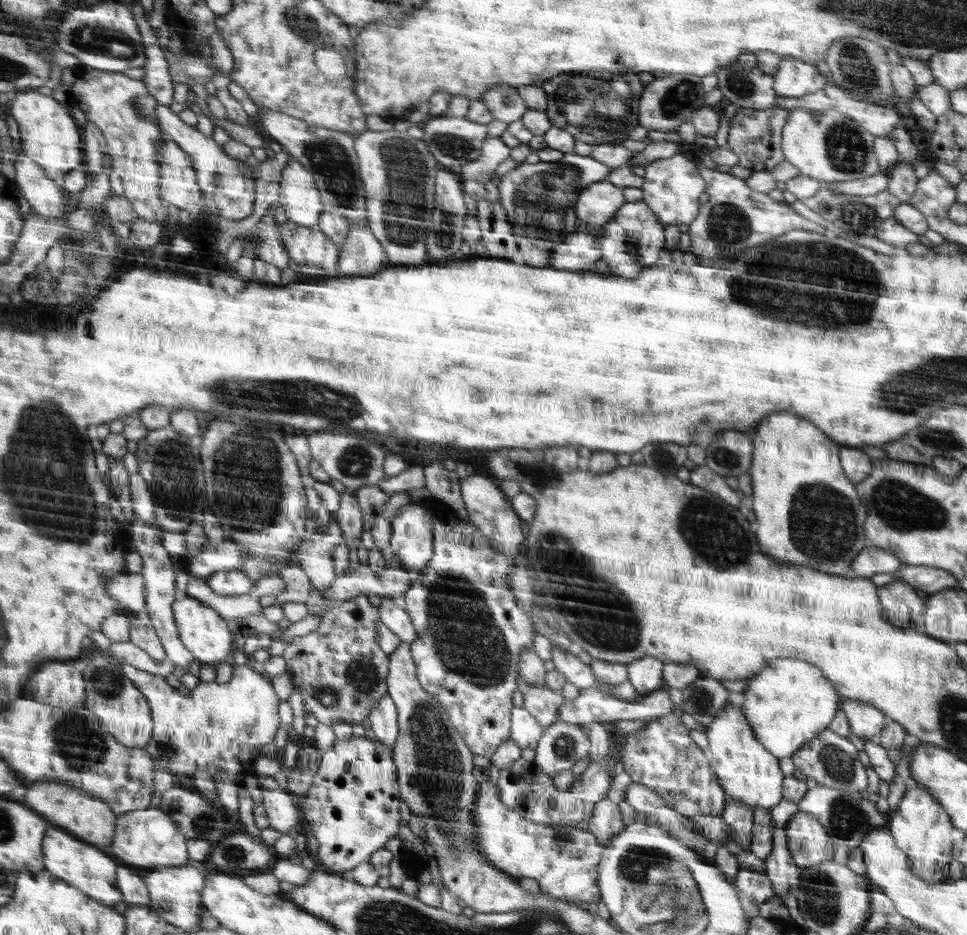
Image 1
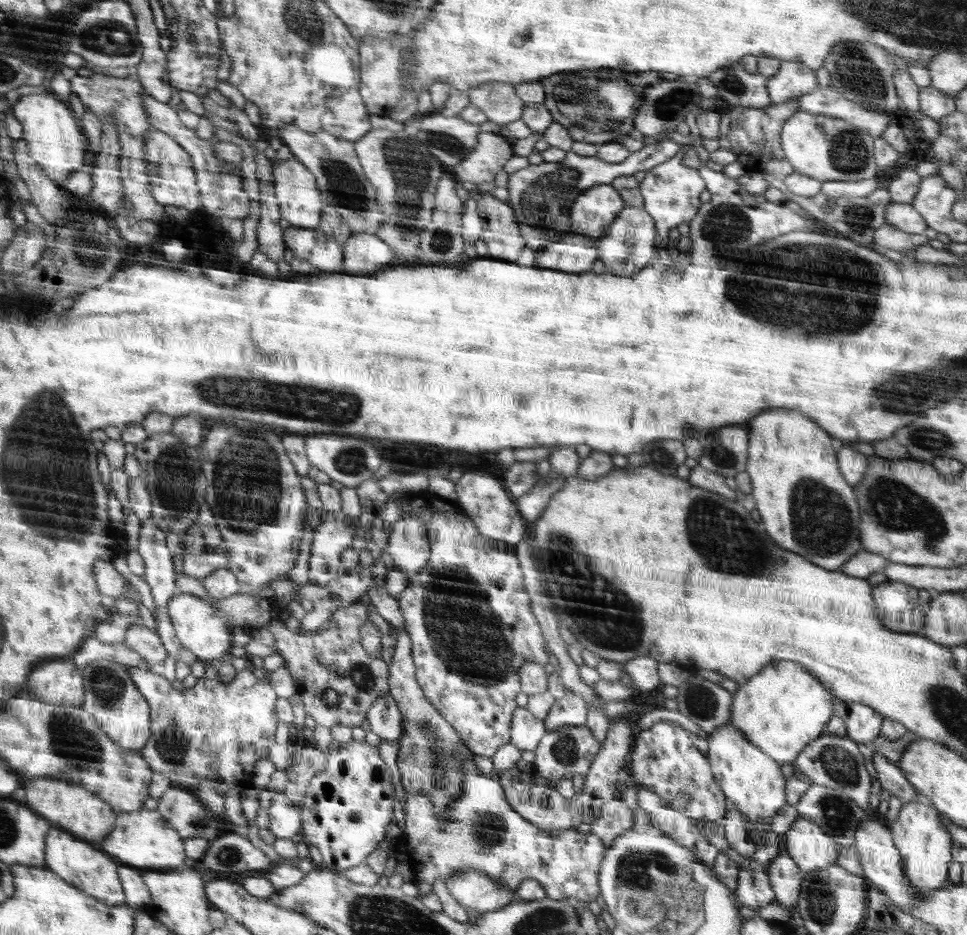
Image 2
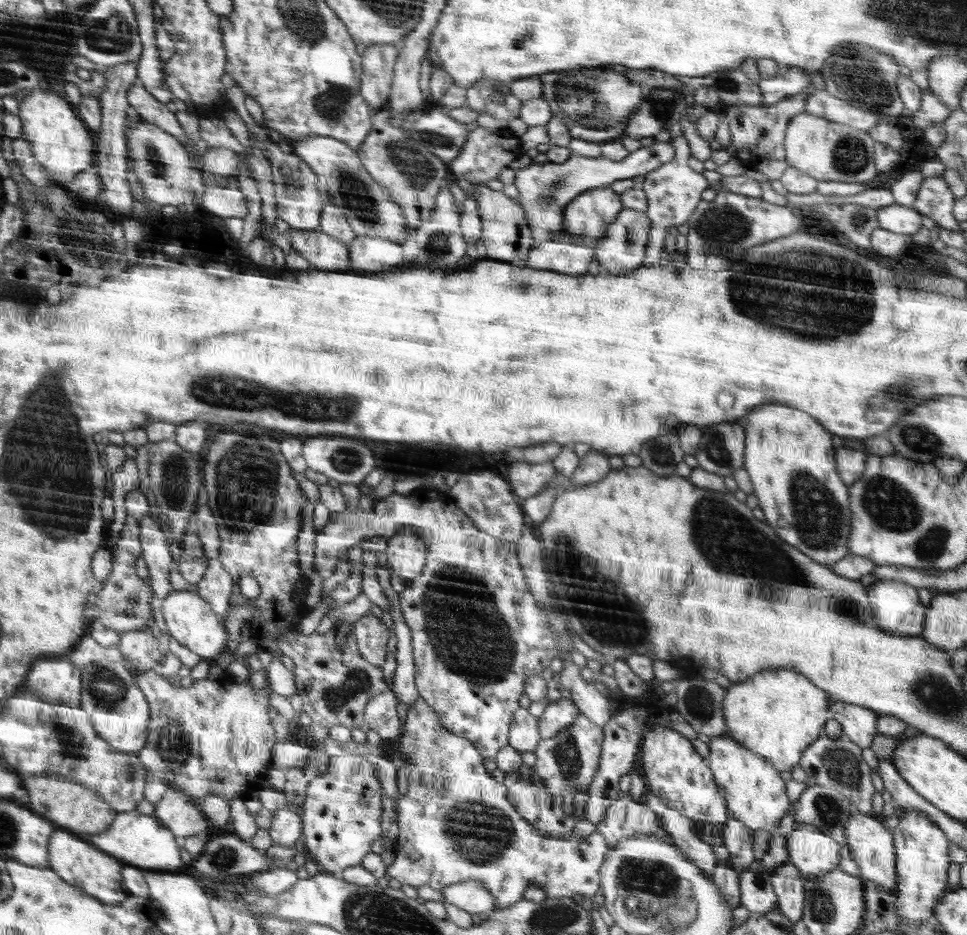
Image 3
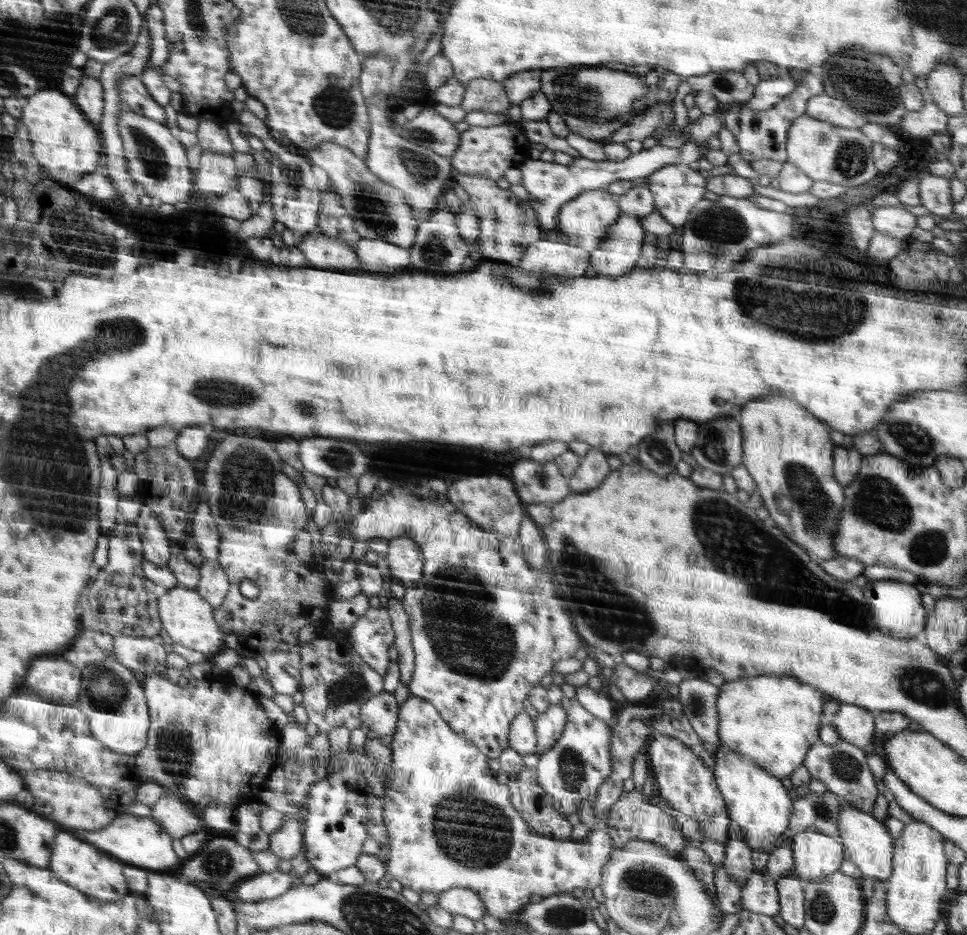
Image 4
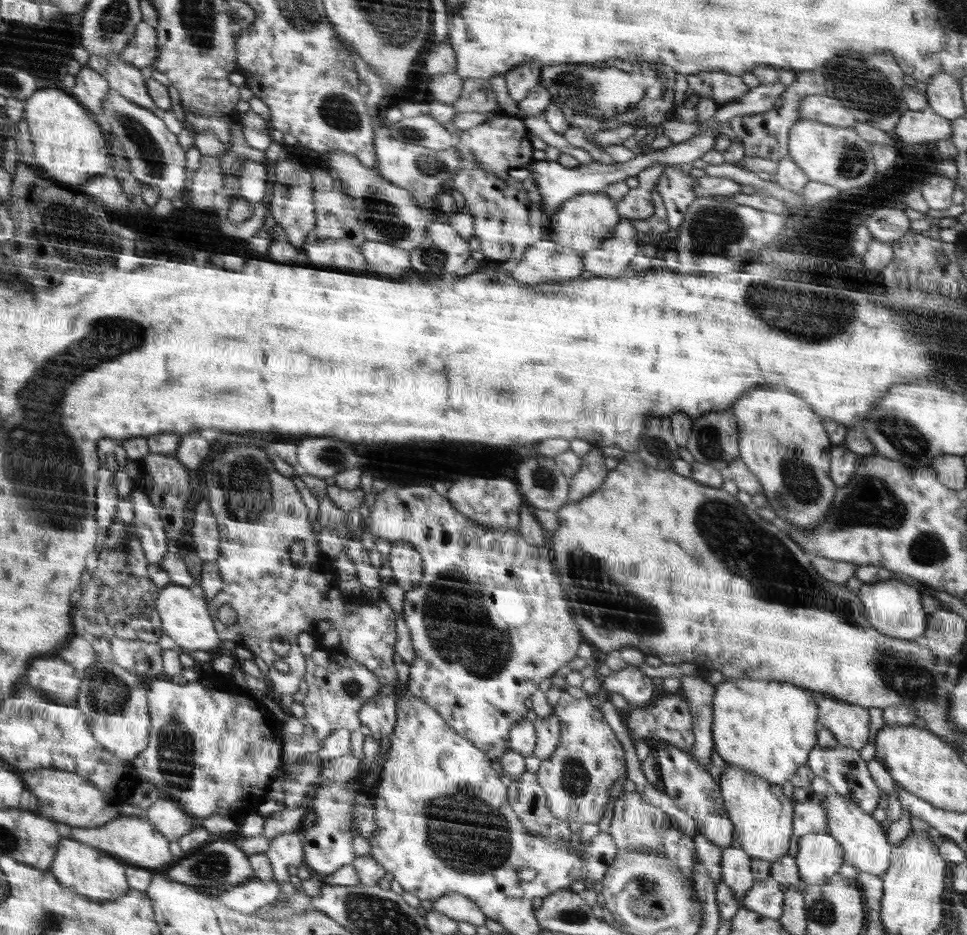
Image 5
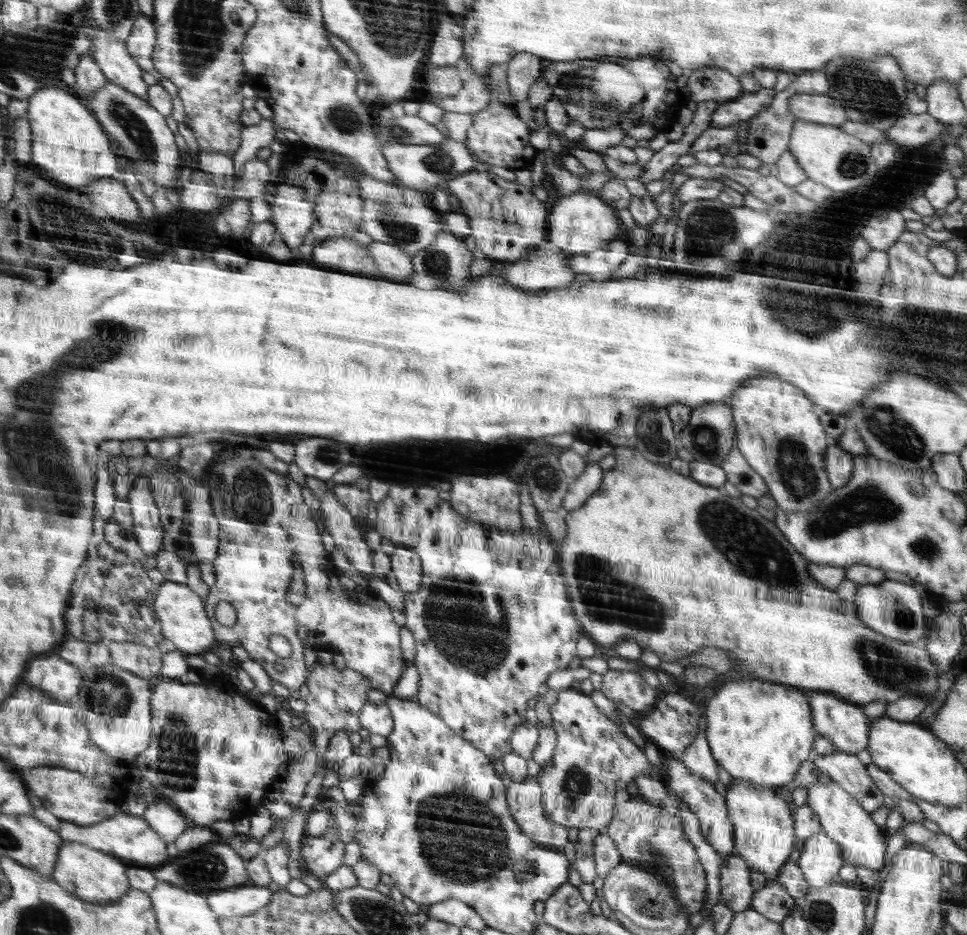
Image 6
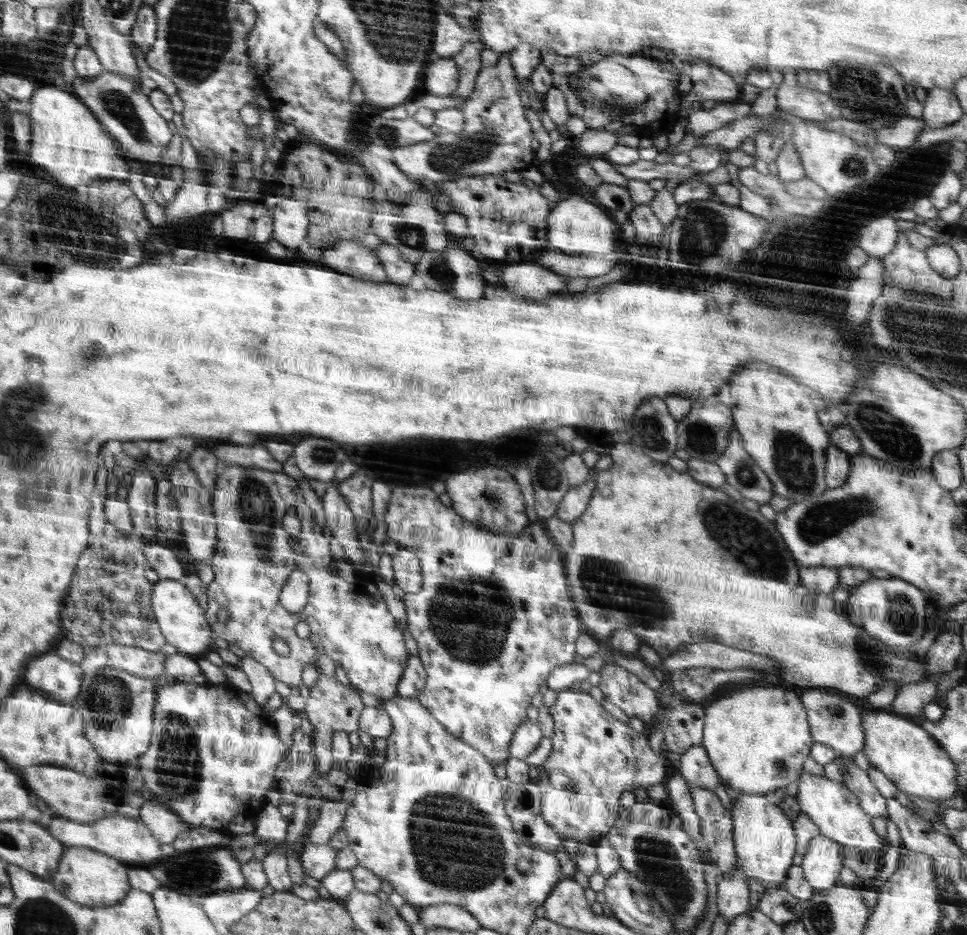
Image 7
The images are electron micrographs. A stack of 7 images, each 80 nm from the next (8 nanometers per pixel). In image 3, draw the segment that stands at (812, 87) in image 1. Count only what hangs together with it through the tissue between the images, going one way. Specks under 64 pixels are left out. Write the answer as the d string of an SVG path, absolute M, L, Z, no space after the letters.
M785 65L778 74L760 79L762 105L773 105L793 94L804 92L811 85L811 77L803 68Z

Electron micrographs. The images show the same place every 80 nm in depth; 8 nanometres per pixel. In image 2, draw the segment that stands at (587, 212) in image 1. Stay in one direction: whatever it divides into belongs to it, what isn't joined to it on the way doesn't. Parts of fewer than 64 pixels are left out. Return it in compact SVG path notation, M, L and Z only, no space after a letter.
M598 185L586 190L573 202L570 213L573 232L595 239L604 236L608 226L625 208L625 201L620 195L610 185Z

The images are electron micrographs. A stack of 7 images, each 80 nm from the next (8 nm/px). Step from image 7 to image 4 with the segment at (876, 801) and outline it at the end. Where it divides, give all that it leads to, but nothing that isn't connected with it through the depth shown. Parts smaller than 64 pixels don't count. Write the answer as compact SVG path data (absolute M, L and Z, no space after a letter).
M846 741L829 745L818 742L813 745L805 758L805 767L812 779L821 780L826 788L846 799L848 804L856 806L858 810L871 814L877 796L882 794L882 787L875 780L868 766L864 749Z

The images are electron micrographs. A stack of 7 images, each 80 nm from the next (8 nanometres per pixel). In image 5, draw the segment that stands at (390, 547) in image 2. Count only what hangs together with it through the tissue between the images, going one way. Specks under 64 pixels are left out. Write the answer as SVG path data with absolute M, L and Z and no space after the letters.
M392 543L388 564L397 584L405 591L416 589L424 576L424 559L410 543Z

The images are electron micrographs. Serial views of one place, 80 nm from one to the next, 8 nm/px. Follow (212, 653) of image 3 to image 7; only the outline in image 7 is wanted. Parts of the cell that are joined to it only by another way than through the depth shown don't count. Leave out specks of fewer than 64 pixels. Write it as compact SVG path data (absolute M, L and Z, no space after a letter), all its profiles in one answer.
M172 578L158 580L158 584L154 586L153 609L162 634L166 635L167 642L173 645L177 652L195 657L198 652L202 652L210 644L211 626L206 624L204 612L196 597L186 590L184 584L180 584L180 580Z

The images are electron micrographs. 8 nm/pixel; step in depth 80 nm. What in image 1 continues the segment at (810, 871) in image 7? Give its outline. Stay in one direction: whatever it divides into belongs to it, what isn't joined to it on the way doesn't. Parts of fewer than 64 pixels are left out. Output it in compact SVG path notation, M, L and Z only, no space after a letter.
M797 811L784 829L790 854L800 869L812 868L832 859L834 844L830 834L813 814Z

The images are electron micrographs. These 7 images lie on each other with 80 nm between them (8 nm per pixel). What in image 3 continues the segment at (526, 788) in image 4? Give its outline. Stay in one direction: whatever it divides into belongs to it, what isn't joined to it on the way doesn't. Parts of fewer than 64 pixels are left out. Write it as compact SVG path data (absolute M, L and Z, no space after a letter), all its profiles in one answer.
M522 763L516 770L508 771L505 774L504 782L508 787L508 799L521 814L534 827L544 834L560 837L573 830L581 818L574 812L570 815L561 810L561 797L558 794L551 793L544 783L538 779L535 773L535 767L530 767Z

